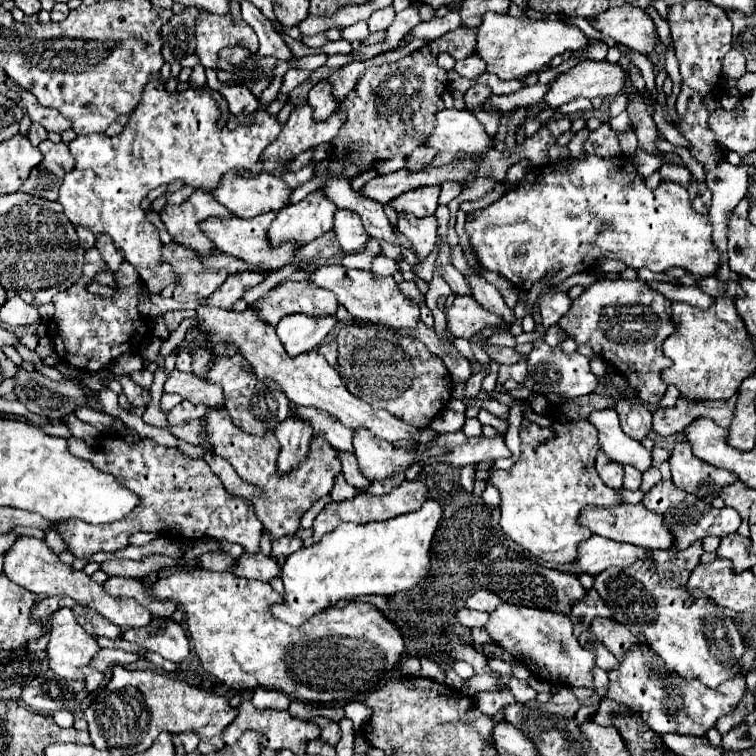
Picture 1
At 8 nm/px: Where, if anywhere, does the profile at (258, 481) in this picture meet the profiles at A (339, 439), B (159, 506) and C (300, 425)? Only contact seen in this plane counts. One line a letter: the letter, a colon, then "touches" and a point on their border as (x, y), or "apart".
A: touches (327, 441)
B: touches (256, 514)
C: touches (279, 453)

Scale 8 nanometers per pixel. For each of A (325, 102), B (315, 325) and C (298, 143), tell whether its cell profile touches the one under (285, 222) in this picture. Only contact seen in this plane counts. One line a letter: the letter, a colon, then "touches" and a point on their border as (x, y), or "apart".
A: apart
B: apart
C: apart

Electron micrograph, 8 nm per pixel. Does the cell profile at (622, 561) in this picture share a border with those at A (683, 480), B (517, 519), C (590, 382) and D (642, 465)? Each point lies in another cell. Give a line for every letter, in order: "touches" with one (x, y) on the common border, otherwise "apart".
A: apart
B: touches (580, 545)
C: apart
D: apart

